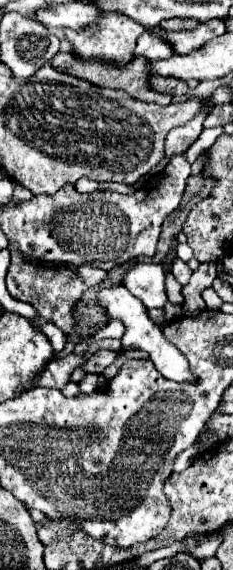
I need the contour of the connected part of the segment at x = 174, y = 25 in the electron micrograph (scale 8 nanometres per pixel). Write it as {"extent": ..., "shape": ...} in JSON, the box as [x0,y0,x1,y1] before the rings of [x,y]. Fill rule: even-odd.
{"extent":[160,18,198,32],"shape":[[[172,18],[172,20],[164,20],[160,24],[162,30],[170,30],[170,32],[178,32],[178,30],[192,30],[196,28],[198,22],[196,20],[186,20],[186,18]]]}

